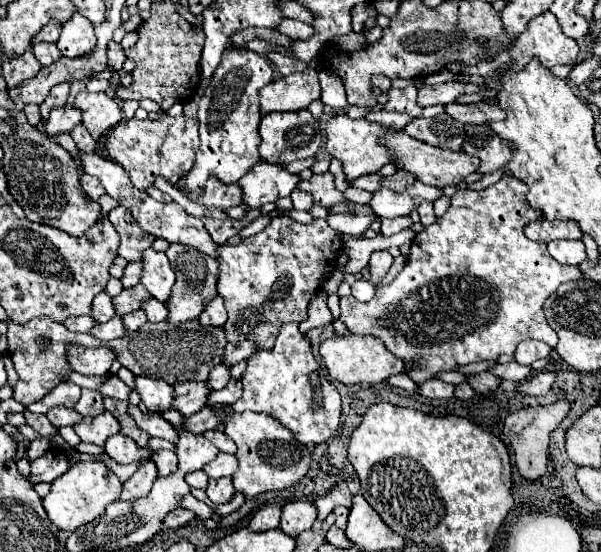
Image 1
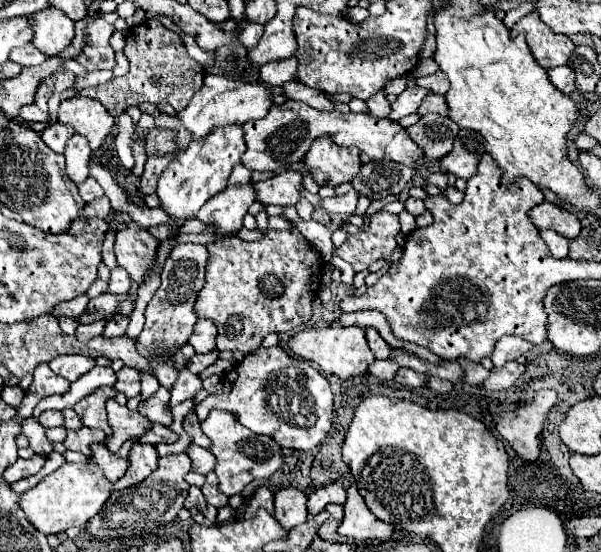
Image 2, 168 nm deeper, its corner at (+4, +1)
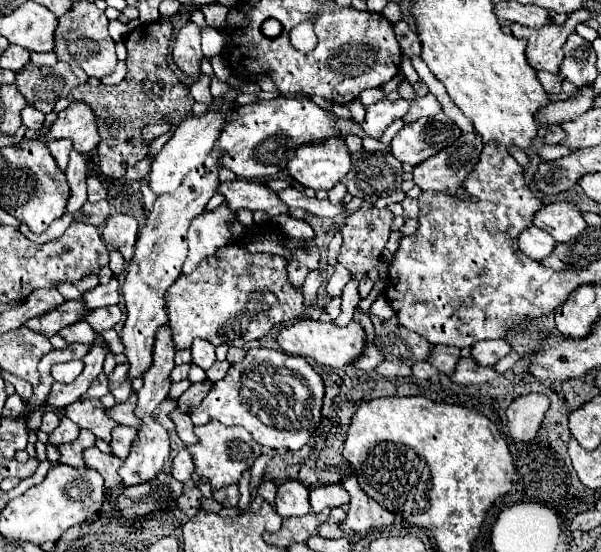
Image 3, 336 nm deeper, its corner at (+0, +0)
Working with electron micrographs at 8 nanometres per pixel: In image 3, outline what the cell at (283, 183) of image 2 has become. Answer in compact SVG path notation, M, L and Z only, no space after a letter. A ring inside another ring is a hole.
M234 180L222 182L220 190L226 196L226 202L232 210L248 208L248 210L264 210L268 216L286 214L286 204L280 200L278 192L272 190L266 182L260 180Z

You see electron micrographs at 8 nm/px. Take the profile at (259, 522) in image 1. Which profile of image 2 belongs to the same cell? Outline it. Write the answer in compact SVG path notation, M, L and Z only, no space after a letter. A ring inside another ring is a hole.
M260 487L260 489L252 495L252 499L248 501L246 511L244 511L244 517L246 517L246 519L252 519L260 507L264 507L268 513L272 513L272 511L274 511L274 501L272 501L272 499L274 499L272 491L270 491L268 487Z

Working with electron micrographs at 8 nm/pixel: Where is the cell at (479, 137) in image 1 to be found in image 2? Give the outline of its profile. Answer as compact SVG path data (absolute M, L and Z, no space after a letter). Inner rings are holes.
M460 129L454 139L454 149L440 159L440 169L462 179L476 173L480 157L484 155L484 139L472 129Z

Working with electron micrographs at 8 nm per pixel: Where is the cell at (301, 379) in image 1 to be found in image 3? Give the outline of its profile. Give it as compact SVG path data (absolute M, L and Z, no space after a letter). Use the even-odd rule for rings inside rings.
M250 348L242 362L232 364L228 374L214 382L190 418L196 426L210 418L226 426L244 426L262 446L300 450L322 424L322 402L324 380L304 358L270 348Z

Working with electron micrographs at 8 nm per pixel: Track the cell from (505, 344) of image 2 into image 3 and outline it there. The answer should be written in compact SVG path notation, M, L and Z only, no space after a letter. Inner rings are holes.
M482 340L482 342L476 342L474 348L472 348L472 356L476 362L480 364L494 364L498 362L500 358L504 358L506 354L510 354L514 348L510 342L506 340Z

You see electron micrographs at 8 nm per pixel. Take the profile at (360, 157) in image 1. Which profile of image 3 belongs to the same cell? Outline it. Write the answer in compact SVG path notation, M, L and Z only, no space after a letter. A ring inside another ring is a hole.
M332 138L324 146L302 146L288 164L290 176L314 190L332 190L350 168L352 156L342 138Z

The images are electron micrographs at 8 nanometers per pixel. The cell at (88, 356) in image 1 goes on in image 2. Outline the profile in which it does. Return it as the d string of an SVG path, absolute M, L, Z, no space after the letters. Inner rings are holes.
M62 355L62 357L56 357L48 365L56 375L60 375L68 381L76 381L78 377L88 373L88 369L92 369L96 365L96 361L90 357L84 357L84 355Z

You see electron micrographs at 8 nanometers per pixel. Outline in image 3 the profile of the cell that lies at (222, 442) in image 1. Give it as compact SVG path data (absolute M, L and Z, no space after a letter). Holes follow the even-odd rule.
M176 410L176 412L172 414L172 420L174 420L176 432L178 432L178 436L180 436L180 440L182 440L184 444L194 444L194 442L198 440L198 436L194 434L194 424L192 424L192 420L190 420L188 414Z

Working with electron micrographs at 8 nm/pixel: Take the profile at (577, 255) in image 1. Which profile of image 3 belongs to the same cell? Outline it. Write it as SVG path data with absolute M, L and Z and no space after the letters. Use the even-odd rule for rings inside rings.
M528 226L528 230L524 230L524 234L520 234L520 238L518 238L520 252L534 260L548 258L554 252L556 244L558 242L538 226Z

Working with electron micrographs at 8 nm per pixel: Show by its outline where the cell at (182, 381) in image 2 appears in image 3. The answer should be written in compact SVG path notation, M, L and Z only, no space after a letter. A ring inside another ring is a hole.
M166 398L158 408L156 408L156 420L168 430L168 432L172 432L174 430L174 422L170 420L170 414L176 410L176 406L178 406L178 400L176 398Z

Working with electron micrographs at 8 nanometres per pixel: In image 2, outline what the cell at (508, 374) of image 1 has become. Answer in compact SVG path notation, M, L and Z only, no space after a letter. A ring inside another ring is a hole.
M462 357L458 363L460 363L462 371L464 371L464 377L462 377L462 381L464 381L464 383L480 385L484 379L488 379L488 369L484 369L480 363L468 361L466 357Z

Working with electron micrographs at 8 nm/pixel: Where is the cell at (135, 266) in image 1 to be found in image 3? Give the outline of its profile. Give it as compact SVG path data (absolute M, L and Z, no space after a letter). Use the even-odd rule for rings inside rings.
M112 276L108 284L98 284L94 290L86 292L82 296L82 300L86 302L88 308L100 308L100 306L110 306L110 304L118 304L120 302L120 286L118 280Z

